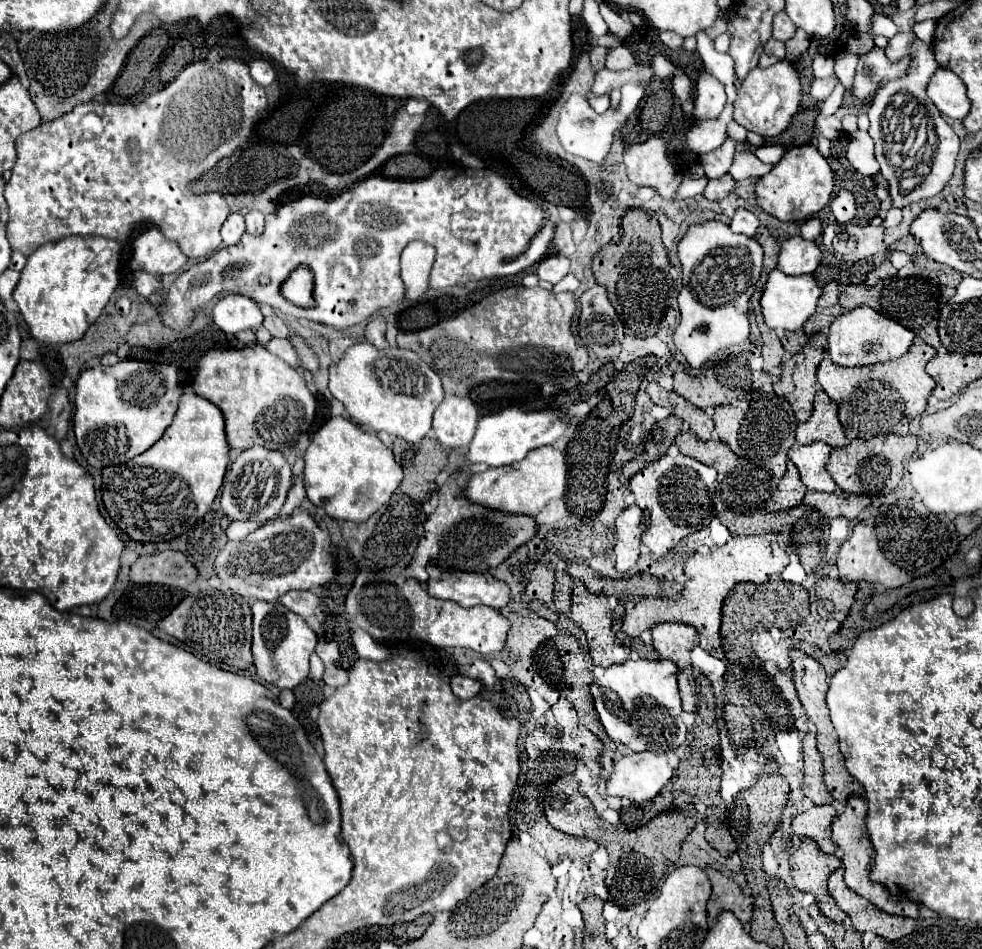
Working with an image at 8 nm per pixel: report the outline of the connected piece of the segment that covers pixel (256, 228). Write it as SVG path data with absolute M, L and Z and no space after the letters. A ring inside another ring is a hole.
M249 211L245 215L245 223L247 223L247 233L261 235L263 227L265 227L265 215L261 211Z

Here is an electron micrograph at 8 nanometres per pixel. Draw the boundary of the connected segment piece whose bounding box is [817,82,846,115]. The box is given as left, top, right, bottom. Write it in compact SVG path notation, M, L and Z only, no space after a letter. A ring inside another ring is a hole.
M838 82L835 89L831 95L826 99L826 101L819 102L817 105L820 108L819 114L822 115L832 115L836 110L842 105L843 96L846 89L844 86Z

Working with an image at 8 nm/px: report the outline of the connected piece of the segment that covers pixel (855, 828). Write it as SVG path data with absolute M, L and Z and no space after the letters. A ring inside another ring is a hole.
M851 797L851 801L845 805L845 811L841 815L835 817L833 821L833 839L839 845L839 849L843 851L843 867L845 867L845 883L851 891L859 893L861 897L867 897L873 905L877 905L879 909L885 909L891 915L903 915L903 917L913 917L913 919L926 919L935 916L935 913L921 903L909 901L909 899L899 899L895 895L891 895L883 885L875 883L869 879L869 869L875 857L875 849L869 841L869 833L865 827L865 815L867 815L867 803L861 797Z

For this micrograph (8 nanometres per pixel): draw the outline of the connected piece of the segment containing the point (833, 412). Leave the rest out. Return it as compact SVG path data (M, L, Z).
M817 389L815 409L807 421L797 425L795 437L799 443L823 441L831 447L845 447L849 443L837 417L837 405L823 393L823 389Z

